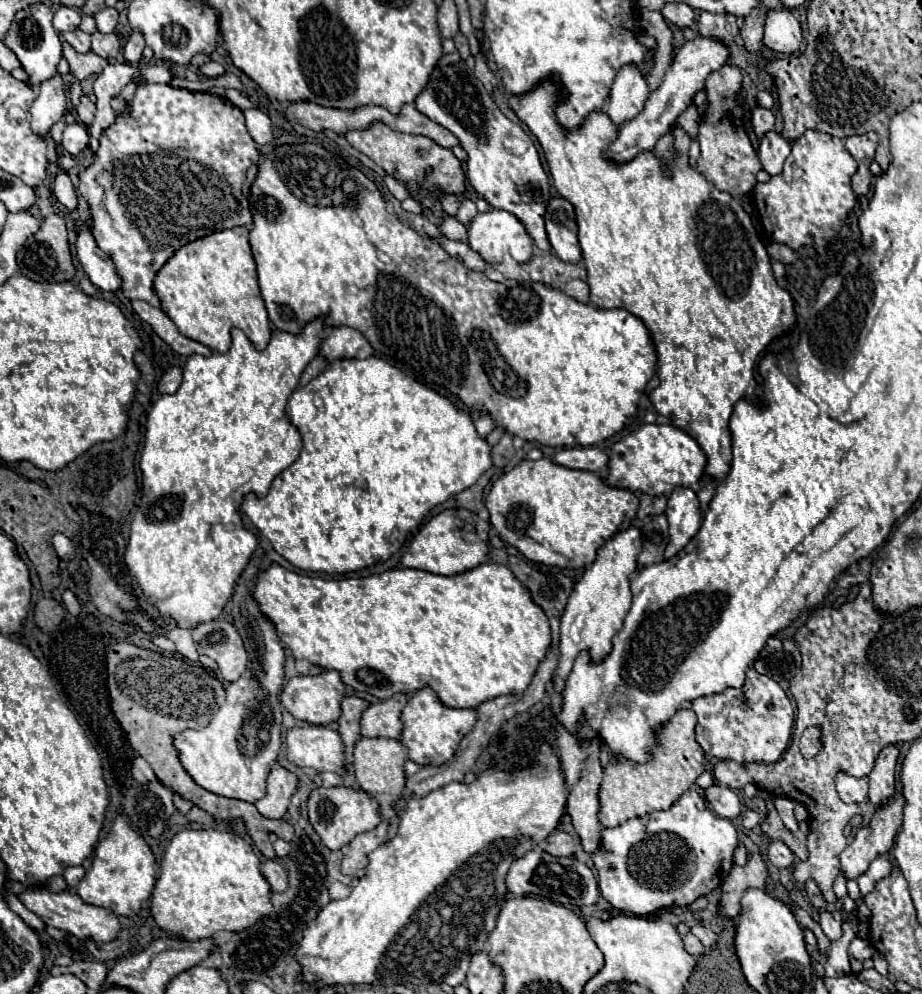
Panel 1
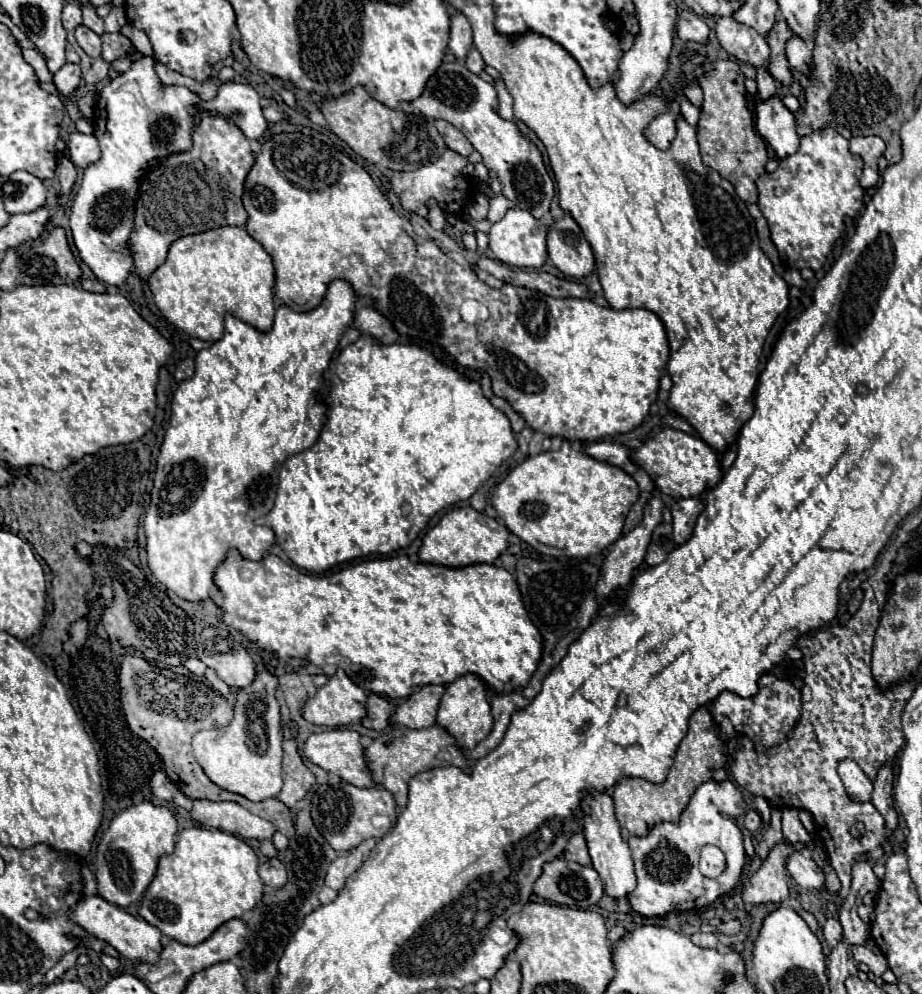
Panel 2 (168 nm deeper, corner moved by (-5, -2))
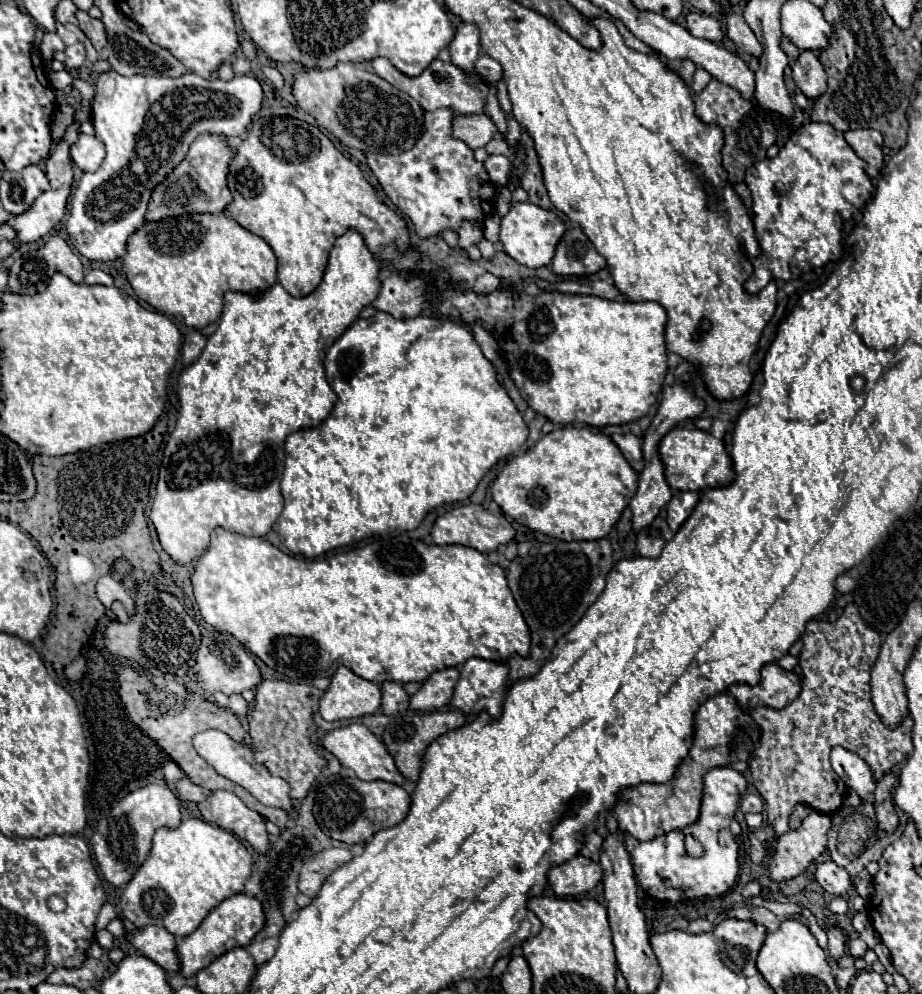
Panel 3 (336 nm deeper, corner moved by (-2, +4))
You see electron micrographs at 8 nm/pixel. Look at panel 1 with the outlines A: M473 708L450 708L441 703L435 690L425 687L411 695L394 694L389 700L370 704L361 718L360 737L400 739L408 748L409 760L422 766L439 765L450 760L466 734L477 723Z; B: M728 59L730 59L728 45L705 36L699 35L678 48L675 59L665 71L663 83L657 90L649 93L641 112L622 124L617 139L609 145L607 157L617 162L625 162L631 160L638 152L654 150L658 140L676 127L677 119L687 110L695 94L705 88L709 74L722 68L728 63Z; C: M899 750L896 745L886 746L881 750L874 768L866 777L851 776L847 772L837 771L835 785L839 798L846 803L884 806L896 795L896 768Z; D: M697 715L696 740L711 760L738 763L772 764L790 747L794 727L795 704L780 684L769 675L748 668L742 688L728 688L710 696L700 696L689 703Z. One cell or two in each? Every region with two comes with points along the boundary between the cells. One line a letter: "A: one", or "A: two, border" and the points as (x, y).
A: two, border (409, 695), (406, 704), (401, 710), (403, 727), (400, 738)
B: one
C: two, border (866, 776), (867, 800), (869, 803)
D: one

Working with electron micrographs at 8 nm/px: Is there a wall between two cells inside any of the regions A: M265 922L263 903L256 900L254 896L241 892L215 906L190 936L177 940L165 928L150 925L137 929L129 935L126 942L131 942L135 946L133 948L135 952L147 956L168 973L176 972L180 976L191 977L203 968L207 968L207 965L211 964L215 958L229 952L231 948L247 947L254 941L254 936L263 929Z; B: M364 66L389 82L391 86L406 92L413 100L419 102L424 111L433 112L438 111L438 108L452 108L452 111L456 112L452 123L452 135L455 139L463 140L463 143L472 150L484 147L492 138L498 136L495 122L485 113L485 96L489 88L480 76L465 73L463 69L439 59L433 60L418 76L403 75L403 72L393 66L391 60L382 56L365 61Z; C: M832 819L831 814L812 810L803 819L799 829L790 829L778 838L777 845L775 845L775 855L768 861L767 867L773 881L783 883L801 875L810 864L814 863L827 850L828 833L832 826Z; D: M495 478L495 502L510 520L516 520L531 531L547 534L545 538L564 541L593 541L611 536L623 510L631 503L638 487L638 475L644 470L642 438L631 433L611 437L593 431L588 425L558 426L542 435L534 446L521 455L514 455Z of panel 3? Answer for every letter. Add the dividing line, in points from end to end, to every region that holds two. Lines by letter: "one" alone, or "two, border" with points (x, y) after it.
A: two, border (177, 940), (175, 949), (179, 960), (179, 973)
B: two, border (484, 113), (470, 114), (456, 115)
C: one
D: two, border (610, 437), (626, 462), (638, 474)

